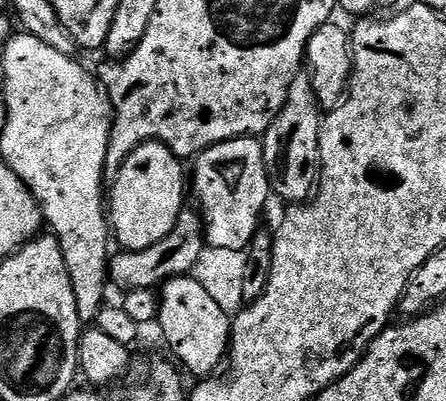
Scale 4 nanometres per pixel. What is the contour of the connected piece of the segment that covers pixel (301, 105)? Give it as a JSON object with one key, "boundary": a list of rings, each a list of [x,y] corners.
{"boundary":[[[307,73],[297,74],[288,89],[288,99],[282,112],[263,135],[264,166],[268,170],[271,189],[288,204],[303,204],[315,195],[320,184],[322,156],[320,155],[320,127],[322,111],[318,96],[312,90]]]}

